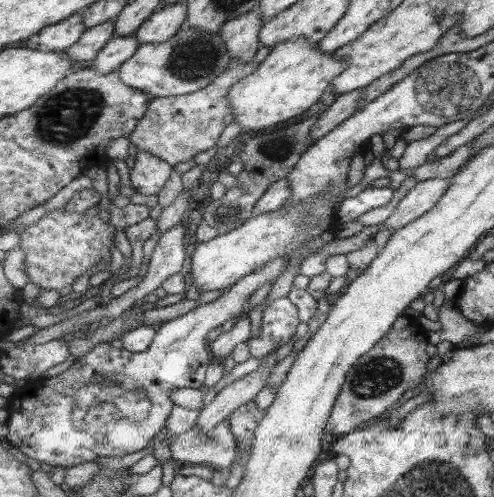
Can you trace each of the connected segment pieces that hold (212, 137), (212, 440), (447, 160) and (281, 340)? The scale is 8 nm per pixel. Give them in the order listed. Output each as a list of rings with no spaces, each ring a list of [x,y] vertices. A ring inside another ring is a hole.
[[[233,61],[226,72],[204,89],[180,96],[153,97],[145,117],[138,121],[137,128],[129,136],[131,151],[144,150],[156,158],[166,159],[174,167],[213,148],[224,128],[234,120],[234,110],[229,100],[230,89],[252,74],[258,65],[260,63],[253,61]]]
[[[227,422],[216,424],[208,433],[198,426],[172,436],[169,441],[171,458],[181,464],[208,462],[217,469],[228,468],[237,456],[236,437]]]
[[[472,141],[463,144],[448,156],[438,157],[438,160],[428,161],[413,169],[413,177],[420,181],[436,177],[452,178],[468,162],[470,153],[472,153]]]
[[[288,297],[270,301],[264,309],[260,334],[246,343],[251,356],[264,360],[276,346],[286,345],[296,332],[298,322],[298,309]]]

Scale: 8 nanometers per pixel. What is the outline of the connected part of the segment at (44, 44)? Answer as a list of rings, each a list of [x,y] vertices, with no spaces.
[[[80,13],[58,24],[46,26],[38,33],[39,44],[45,50],[60,52],[77,44],[86,30]]]

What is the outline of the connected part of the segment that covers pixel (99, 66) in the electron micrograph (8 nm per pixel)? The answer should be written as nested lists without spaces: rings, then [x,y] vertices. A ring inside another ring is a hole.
[[[136,34],[130,36],[118,36],[110,40],[97,54],[93,60],[92,67],[100,74],[108,74],[108,72],[116,71],[119,66],[128,60],[140,46],[140,40],[136,38]]]

